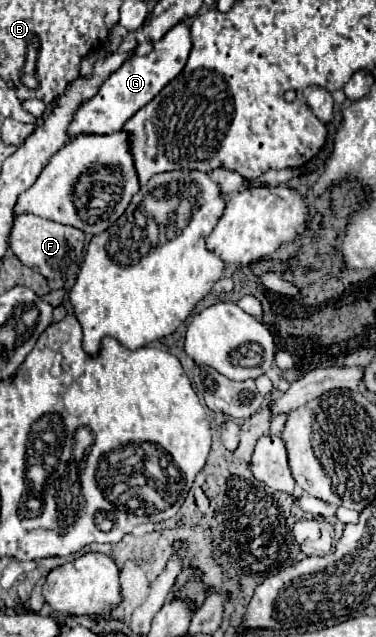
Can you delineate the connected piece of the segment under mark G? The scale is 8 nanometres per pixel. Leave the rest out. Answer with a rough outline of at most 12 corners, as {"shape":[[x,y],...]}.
{"shape":[[182,20],[148,56],[132,56],[68,126],[118,132],[182,72]]}

